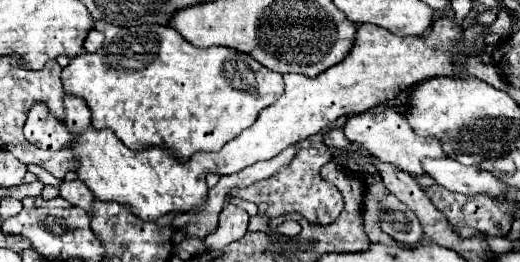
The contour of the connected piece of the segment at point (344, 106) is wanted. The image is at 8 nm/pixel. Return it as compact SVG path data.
M438 18L424 36L416 38L400 38L392 32L386 32L386 28L360 24L354 48L350 50L350 56L342 60L342 64L336 64L334 68L328 68L314 78L306 78L302 74L284 74L284 94L276 100L276 104L260 112L254 126L242 130L220 152L198 152L192 156L190 162L178 162L164 148L134 152L126 148L114 132L94 130L92 126L88 126L86 132L82 132L78 138L72 138L72 144L68 144L70 132L62 122L48 114L44 104L36 104L28 112L24 136L30 144L44 150L72 148L80 156L80 166L76 174L90 188L94 198L124 204L130 208L130 212L134 212L134 216L142 220L158 220L168 212L194 212L200 210L206 202L208 186L204 178L208 172L234 174L260 160L270 160L272 156L278 156L284 148L322 132L340 116L360 114L382 104L382 100L390 100L390 96L394 96L398 88L410 88L436 76L464 78L464 64L472 56L478 56L484 64L504 62L502 50L498 46L484 46L484 50L480 52L474 48L462 52L462 38L464 28L460 18Z

